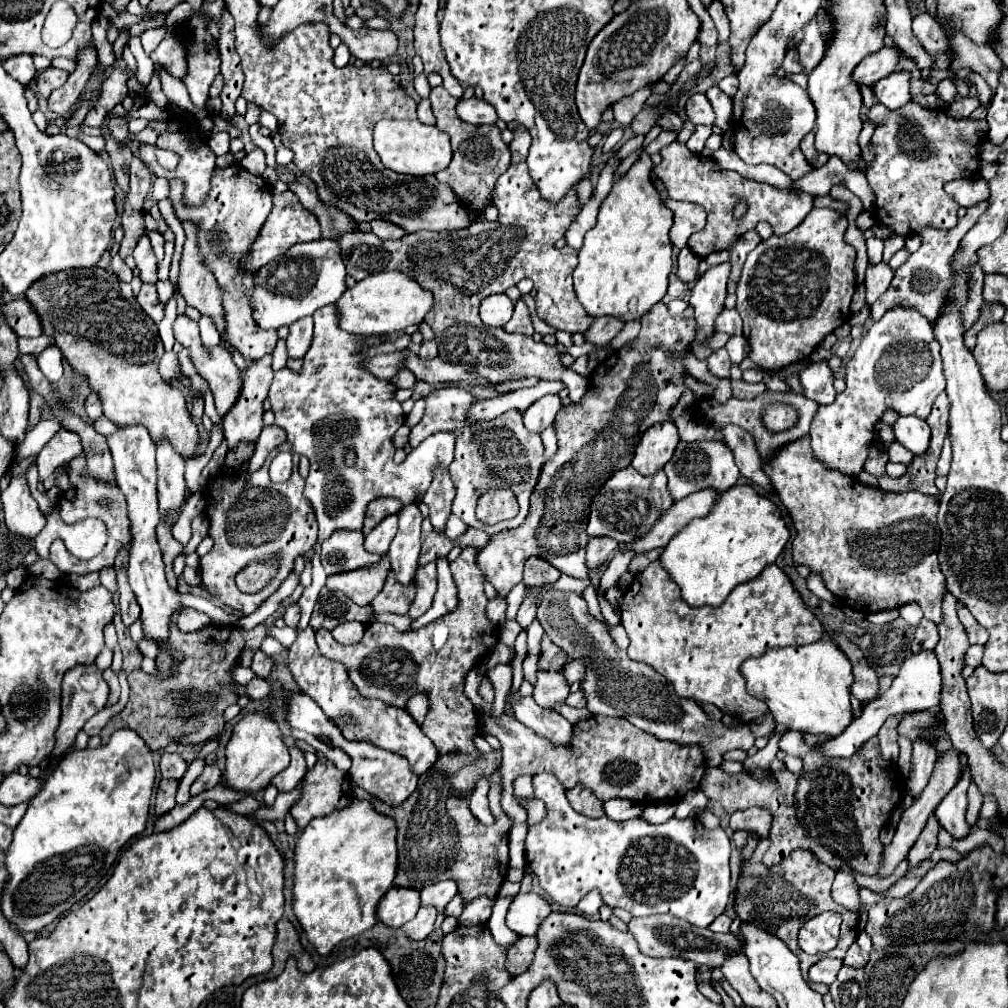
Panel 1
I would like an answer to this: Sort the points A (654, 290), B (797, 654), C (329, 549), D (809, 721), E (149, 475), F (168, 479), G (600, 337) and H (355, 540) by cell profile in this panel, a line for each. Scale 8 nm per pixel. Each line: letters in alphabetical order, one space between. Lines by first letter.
A
B D
C H
E
F
G

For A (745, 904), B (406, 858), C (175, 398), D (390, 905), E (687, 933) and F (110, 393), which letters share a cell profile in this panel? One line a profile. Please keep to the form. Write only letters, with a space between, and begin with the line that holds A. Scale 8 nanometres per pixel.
A
B
C F
D
E

